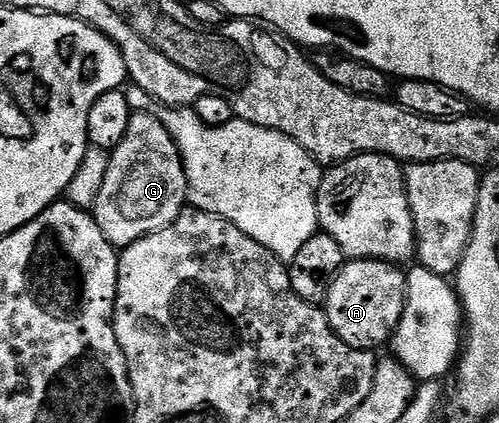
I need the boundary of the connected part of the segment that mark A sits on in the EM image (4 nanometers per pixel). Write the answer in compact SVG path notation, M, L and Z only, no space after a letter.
M347 260L327 295L325 311L333 330L349 346L379 350L394 337L407 305L407 277L402 267L385 260Z

